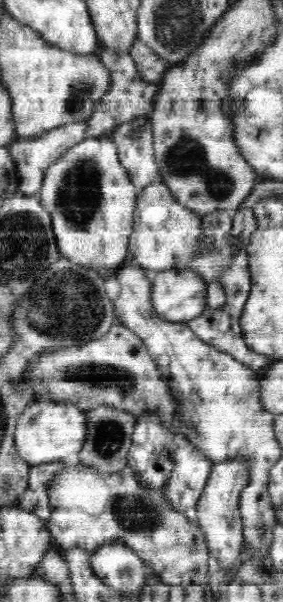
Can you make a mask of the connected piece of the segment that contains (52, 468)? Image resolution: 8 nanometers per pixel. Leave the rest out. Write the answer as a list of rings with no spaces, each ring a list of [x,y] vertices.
[[[52,461],[29,467],[28,488],[19,506],[47,522],[50,520],[50,490],[52,479],[65,467],[64,461]]]

